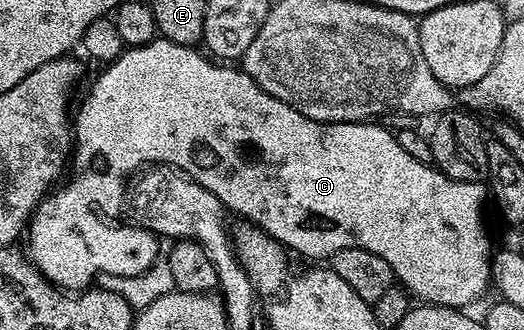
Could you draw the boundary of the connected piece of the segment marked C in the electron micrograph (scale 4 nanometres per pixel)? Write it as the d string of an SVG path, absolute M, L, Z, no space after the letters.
M156 36L147 46L132 46L124 49L120 58L106 63L100 69L103 71L92 80L87 95L80 102L78 99L77 109L73 114L73 149L69 155L67 183L65 183L65 178L62 185L52 189L47 197L40 202L25 231L25 242L27 238L25 253L27 257L53 285L68 292L78 292L88 289L94 283L91 281L98 274L112 278L132 278L138 274L143 274L149 267L155 265L160 257L157 247L146 246L143 242L127 242L127 238L123 234L116 236L115 243L112 246L106 246L103 243L103 238L107 238L110 234L115 234L119 230L118 224L111 221L114 220L119 205L122 202L124 205L125 187L128 185L129 179L148 164L158 164L160 166L176 166L184 174L188 174L193 180L197 180L197 184L209 188L209 192L213 192L213 196L217 196L217 200L221 200L224 207L232 215L240 214L238 216L240 219L249 221L254 226L260 226L270 238L277 240L288 251L294 252L296 250L297 253L304 254L307 258L330 259L333 253L333 245L331 246L332 234L335 237L336 243L334 245L336 247L356 246L357 248L365 248L369 252L377 252L377 256L381 256L381 260L385 260L385 264L389 264L389 268L396 276L398 285L402 286L408 294L418 299L420 303L432 306L467 308L470 302L477 301L486 292L487 286L489 290L492 285L491 259L493 257L493 245L491 246L491 234L487 231L487 218L483 215L483 205L486 202L488 205L489 202L489 190L483 182L458 182L447 177L442 170L434 165L427 165L422 163L421 160L414 159L409 152L405 152L405 149L401 148L396 135L386 125L383 125L384 127L375 126L379 124L371 120L361 122L318 122L313 120L309 116L297 112L297 108L285 104L285 100L277 100L277 96L262 90L238 65L224 64L222 61L212 60L206 53L203 53L204 55L198 54L199 52L196 47L173 44L167 38Z

